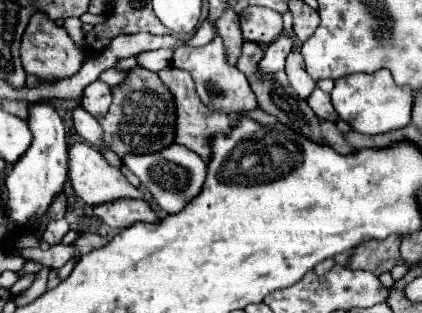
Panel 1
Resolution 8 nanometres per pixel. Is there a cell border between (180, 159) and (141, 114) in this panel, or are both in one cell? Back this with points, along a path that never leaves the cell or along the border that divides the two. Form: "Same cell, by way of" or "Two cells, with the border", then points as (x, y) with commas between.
Two cells, with the border (122, 158), (124, 155), (127, 154), (154, 154), (166, 150), (166, 147), (173, 146), (175, 142)

